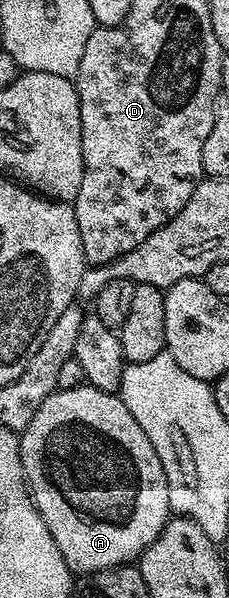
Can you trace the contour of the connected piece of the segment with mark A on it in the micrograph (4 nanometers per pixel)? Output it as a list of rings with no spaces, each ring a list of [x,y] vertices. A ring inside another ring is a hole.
[[[85,382],[70,390],[57,390],[42,402],[38,414],[34,414],[30,426],[19,433],[20,461],[24,471],[24,483],[28,485],[28,494],[31,496],[38,514],[42,514],[42,522],[46,522],[46,530],[50,530],[50,538],[58,542],[58,550],[62,550],[62,558],[66,558],[66,566],[73,574],[91,574],[101,572],[107,568],[118,568],[121,564],[132,564],[139,561],[140,556],[162,534],[162,530],[168,525],[170,519],[170,494],[166,482],[166,470],[162,470],[162,462],[150,446],[150,438],[146,438],[146,430],[134,422],[134,414],[126,410],[126,406],[120,401],[119,395],[114,392],[103,392]]]

